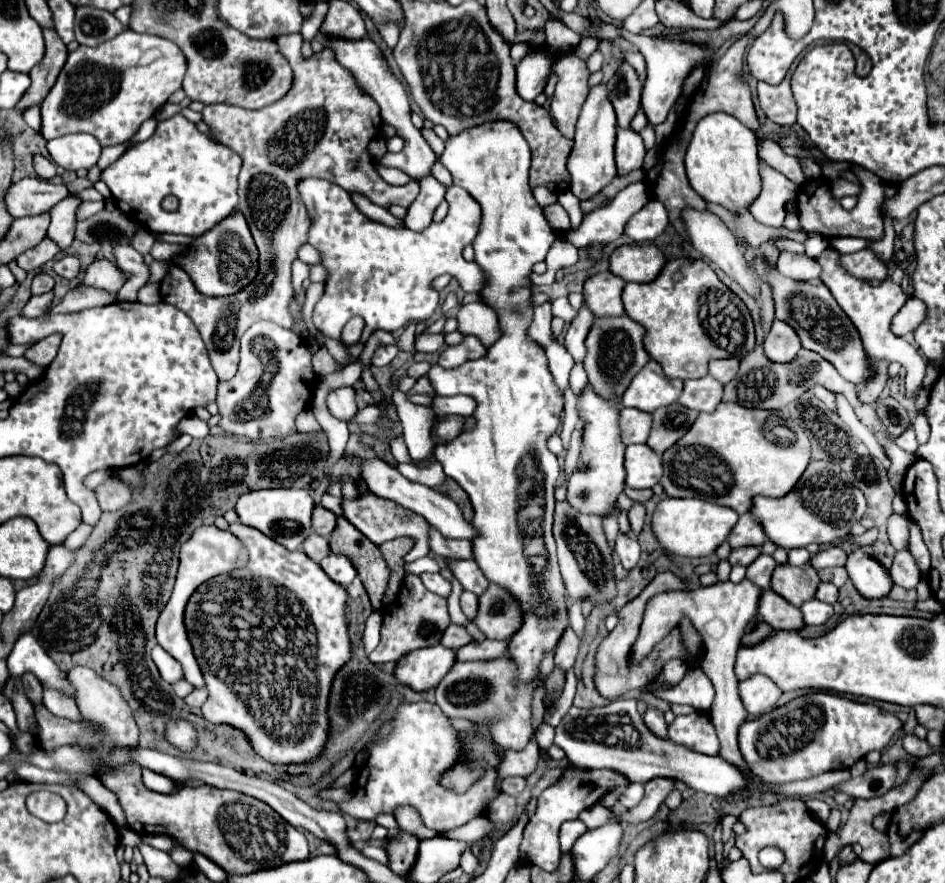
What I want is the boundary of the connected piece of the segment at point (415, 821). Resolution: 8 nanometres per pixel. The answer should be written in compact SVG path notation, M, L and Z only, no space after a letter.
M411 806L405 808L405 810L399 808L399 814L395 814L395 820L397 820L397 824L399 824L405 832L417 836L419 840L423 840L423 838L433 838L433 836L435 836L435 834L431 834L431 830L427 830L427 828L423 826L423 822L419 822L419 814L415 814L415 810L411 810Z

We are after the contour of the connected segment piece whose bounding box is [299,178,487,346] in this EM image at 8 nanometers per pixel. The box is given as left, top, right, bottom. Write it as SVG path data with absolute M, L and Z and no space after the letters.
M303 180L299 194L311 214L309 244L323 256L323 266L329 270L325 294L315 304L313 326L327 338L341 340L341 330L347 320L359 314L365 320L363 346L375 330L395 332L415 318L429 318L439 302L439 294L431 290L431 280L449 274L465 292L479 292L487 278L477 262L467 262L461 256L463 246L473 242L481 224L479 204L459 186L447 190L447 200L453 200L445 220L431 224L423 232L409 228L389 228L369 220L351 200L351 194L327 180Z

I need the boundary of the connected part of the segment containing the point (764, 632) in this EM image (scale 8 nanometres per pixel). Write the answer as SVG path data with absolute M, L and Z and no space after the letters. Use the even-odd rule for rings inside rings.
M759 622L759 626L751 632L751 634L747 634L747 638L743 638L743 646L749 646L749 644L755 644L755 642L761 642L763 638L767 638L771 632L775 632L771 626L767 626L765 622Z

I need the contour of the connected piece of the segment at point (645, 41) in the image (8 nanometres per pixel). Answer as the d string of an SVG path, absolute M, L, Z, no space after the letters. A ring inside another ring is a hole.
M620 25L616 27L620 35L625 40L629 40L633 46L637 46L641 50L641 54L645 56L645 60L647 60L647 80L645 80L645 86L643 86L641 108L647 116L647 122L651 126L657 126L657 124L665 122L667 112L673 108L673 104L681 96L681 86L683 86L683 80L689 76L689 72L695 66L705 66L707 64L709 48L689 44L689 42L679 42L679 40L671 42L671 40L659 40L659 38L643 36L643 34L632 34Z

